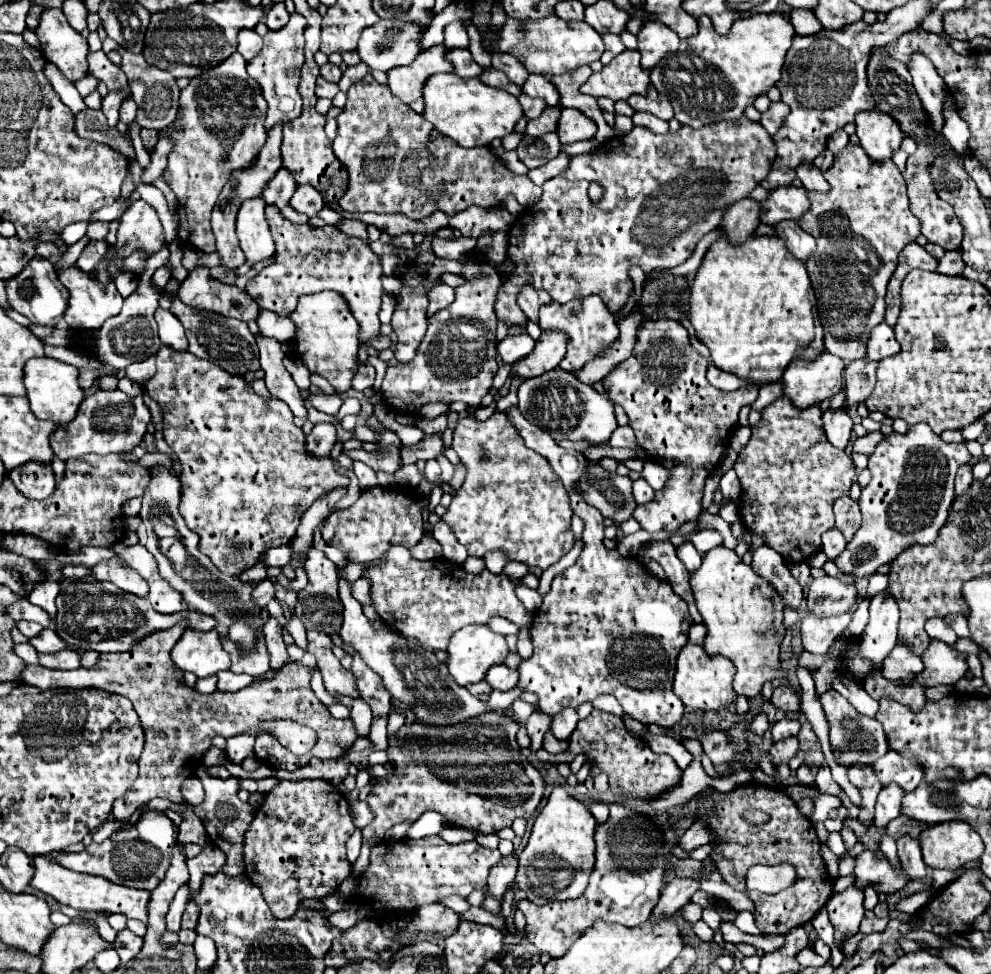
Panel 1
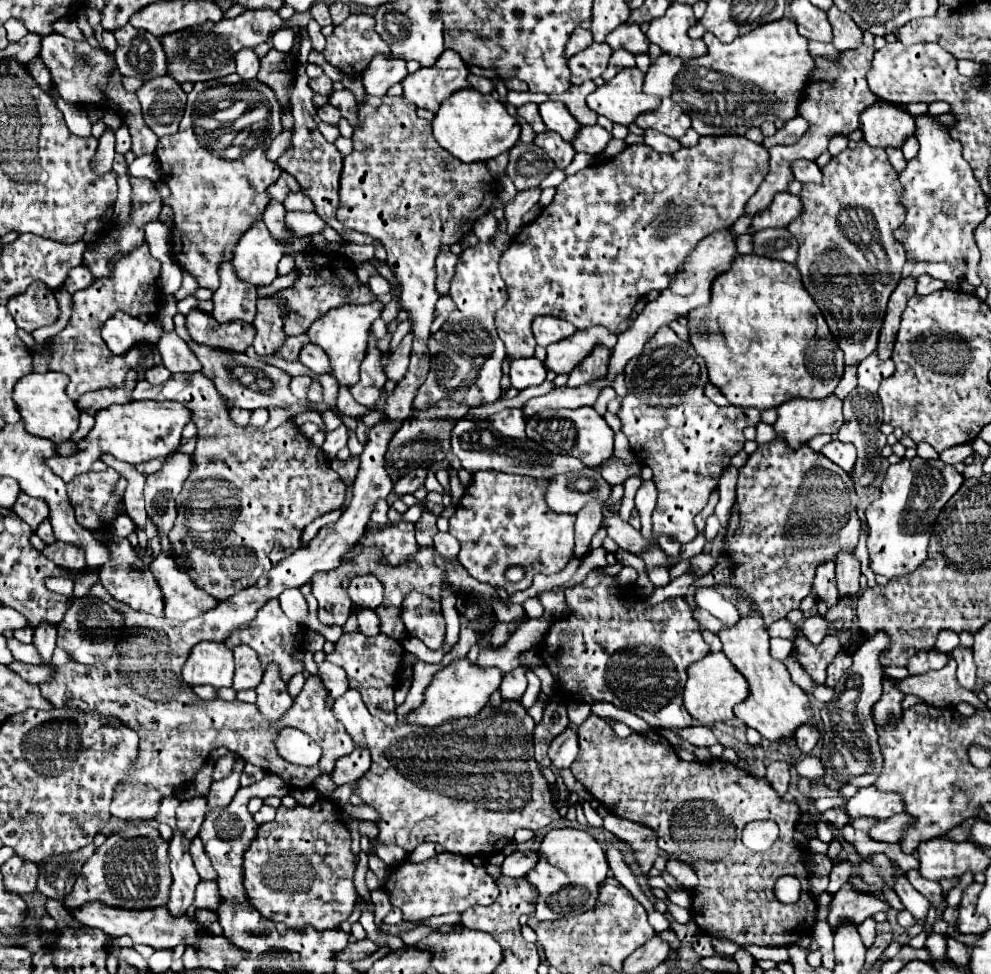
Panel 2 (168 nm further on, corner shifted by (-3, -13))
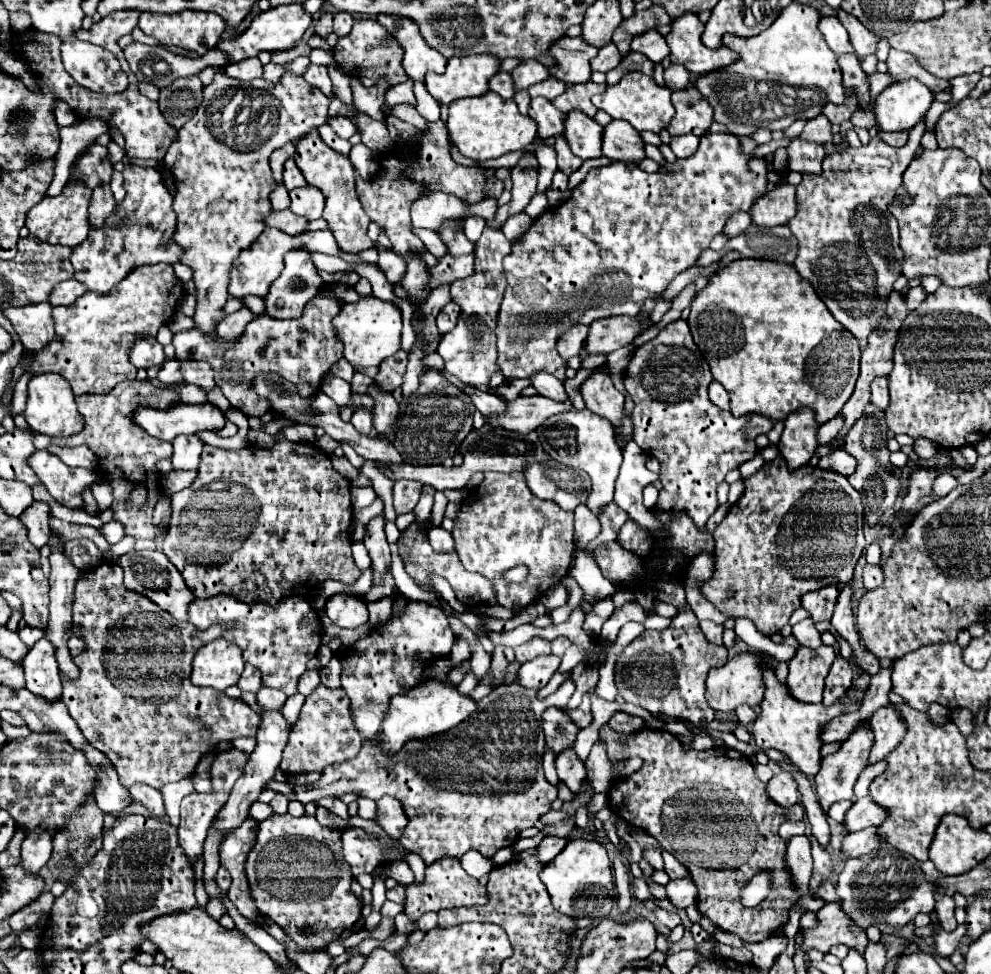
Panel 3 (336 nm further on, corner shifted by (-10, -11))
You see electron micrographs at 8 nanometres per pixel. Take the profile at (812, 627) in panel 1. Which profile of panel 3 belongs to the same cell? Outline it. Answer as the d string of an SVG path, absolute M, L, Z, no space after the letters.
M822 644L814 650L798 646L794 658L788 662L790 674L786 678L786 684L790 688L790 694L802 702L822 702L824 680L834 658L836 650L832 646Z

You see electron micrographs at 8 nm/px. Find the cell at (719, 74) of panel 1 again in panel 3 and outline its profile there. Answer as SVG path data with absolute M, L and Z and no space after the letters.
M792 2L788 8L784 8L784 12L778 16L778 20L776 20L768 30L764 30L764 32L760 32L760 34L752 36L752 38L738 38L738 36L730 36L730 34L724 36L724 44L726 44L730 50L734 50L734 52L740 56L740 60L738 60L736 64L728 66L728 68L722 68L720 72L708 72L708 76L696 76L696 80L694 80L694 86L698 88L698 92L700 92L700 94L708 100L708 104L712 104L712 108L714 108L714 122L724 124L730 134L742 138L742 136L754 134L758 128L784 130L784 128L788 128L788 126L790 126L792 122L796 122L796 120L816 118L828 102L832 102L832 104L844 104L846 94L844 94L844 86L842 86L842 74L840 74L840 68L838 68L838 64L836 64L836 54L828 48L824 36L818 32L818 28L816 28L818 20L820 20L820 14L816 12L816 8L806 6L806 4L800 4L800 2Z

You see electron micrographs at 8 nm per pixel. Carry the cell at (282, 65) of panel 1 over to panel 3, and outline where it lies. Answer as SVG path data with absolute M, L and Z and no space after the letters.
M286 144L284 148L278 148L276 152L272 152L270 156L270 168L272 168L272 174L274 174L274 180L276 182L282 182L282 168L284 168L284 162L294 154L294 144Z

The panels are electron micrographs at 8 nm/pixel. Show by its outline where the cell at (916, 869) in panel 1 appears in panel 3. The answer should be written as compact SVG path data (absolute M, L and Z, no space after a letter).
M938 896L936 898L936 912L938 912L938 918L940 918L940 924L944 930L954 930L958 924L956 924L956 918L954 918L954 898L950 896Z

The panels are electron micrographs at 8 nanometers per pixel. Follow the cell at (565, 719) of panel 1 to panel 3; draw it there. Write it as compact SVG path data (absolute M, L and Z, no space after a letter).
M568 748L568 752L560 752L560 756L556 756L556 770L558 770L558 778L572 790L580 790L582 780L586 778L586 768L584 762L576 756L574 748Z

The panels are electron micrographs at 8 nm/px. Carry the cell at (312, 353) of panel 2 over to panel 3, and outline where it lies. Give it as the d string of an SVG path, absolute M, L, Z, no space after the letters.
M340 358L336 364L332 364L332 374L346 380L346 382L350 382L352 376L354 376L354 368L348 364L348 360Z

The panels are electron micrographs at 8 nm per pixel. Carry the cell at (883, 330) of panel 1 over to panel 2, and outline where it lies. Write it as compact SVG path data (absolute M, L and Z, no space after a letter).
M871 354L869 358L865 358L859 366L859 388L867 390L869 394L875 394L881 380L889 378L895 372L893 360L885 360L881 362L877 358L877 354Z

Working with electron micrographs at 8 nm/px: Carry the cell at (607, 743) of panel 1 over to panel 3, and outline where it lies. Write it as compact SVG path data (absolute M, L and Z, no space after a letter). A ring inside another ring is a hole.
M608 724L600 728L600 740L606 744L608 758L612 764L626 762L630 756L642 758L642 766L636 770L636 774L628 776L626 780L616 780L612 788L608 790L608 806L618 806L618 814L624 822L646 830L652 834L664 850L668 850L676 860L680 860L686 870L690 872L692 880L698 886L698 912L706 916L710 922L716 924L716 928L732 932L740 936L744 942L762 942L770 934L774 934L778 928L782 928L788 922L790 908L800 900L800 894L790 880L790 872L786 870L786 840L780 838L778 826L786 820L800 820L804 818L804 808L800 804L794 804L792 808L780 808L776 802L768 800L766 784L758 780L754 774L752 762L732 748L710 748L706 752L694 752L686 750L678 738L670 732L642 728L632 734L622 734L612 730ZM646 776L646 780L644 780ZM684 790L684 792L682 792ZM688 792L688 796L686 796ZM688 798L688 800L686 800ZM670 802L670 808L664 808L664 804ZM696 802L710 802L704 810L702 806L696 806ZM706 812L706 820L696 820L692 816L700 816ZM762 870L770 872L770 894L766 900L762 900L754 908L746 908L740 902L740 888L748 884L748 880Z

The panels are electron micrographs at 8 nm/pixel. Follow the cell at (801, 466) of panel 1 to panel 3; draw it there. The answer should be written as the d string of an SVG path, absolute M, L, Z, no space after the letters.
M780 456L766 462L756 474L744 478L744 486L742 498L730 506L728 516L714 532L716 572L710 582L702 584L700 592L726 618L748 618L758 632L772 636L788 624L792 612L802 606L800 600L806 592L852 580L854 566L864 552L862 494L838 472L822 470L812 464L792 472Z

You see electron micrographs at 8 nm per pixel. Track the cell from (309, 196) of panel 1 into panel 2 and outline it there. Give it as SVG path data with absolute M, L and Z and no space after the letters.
M295 192L289 194L289 198L285 198L283 206L287 210L303 210L303 212L313 212L313 202L309 196L305 196L303 192Z

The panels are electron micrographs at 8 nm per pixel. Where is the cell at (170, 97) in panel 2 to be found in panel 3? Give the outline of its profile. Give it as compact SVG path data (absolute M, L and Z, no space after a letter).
M198 76L178 78L160 90L158 106L172 128L182 128L202 102L202 82Z

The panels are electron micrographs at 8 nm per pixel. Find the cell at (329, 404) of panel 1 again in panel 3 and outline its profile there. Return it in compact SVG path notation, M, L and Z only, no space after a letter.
M356 372L354 378L352 378L352 382L350 382L350 388L352 388L352 392L356 392L356 394L364 394L366 388L368 388L368 384L372 384L372 378L368 378L366 374Z

